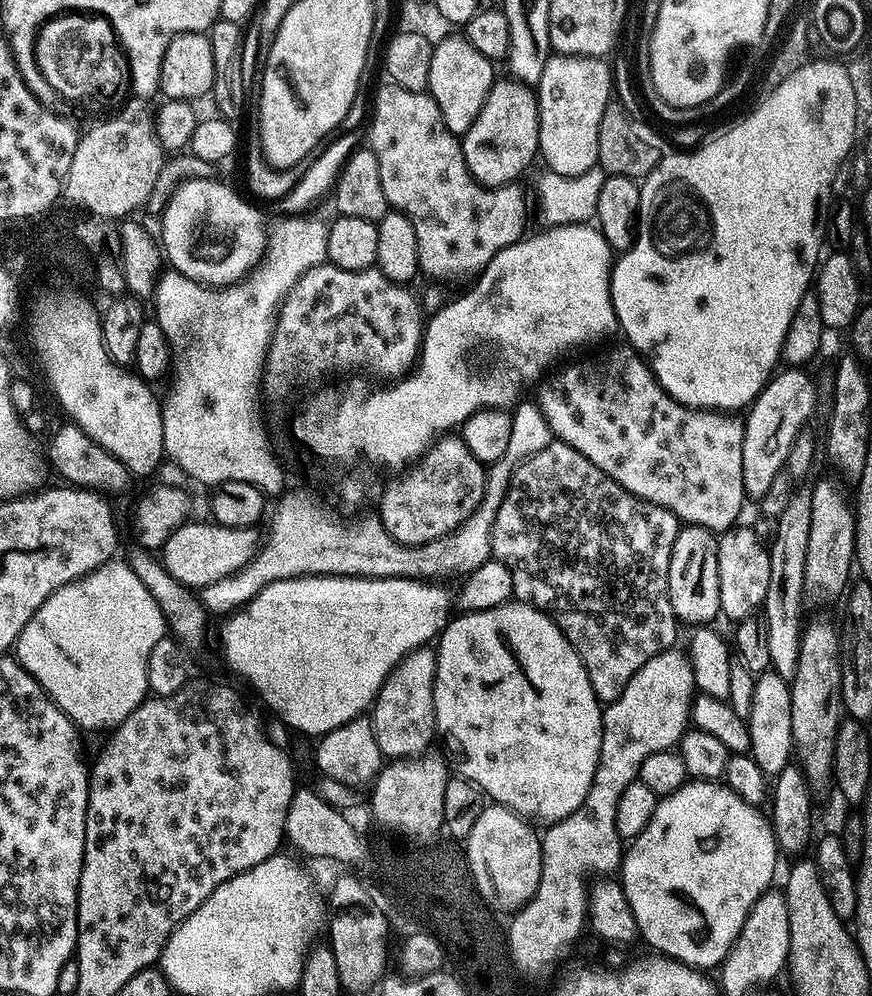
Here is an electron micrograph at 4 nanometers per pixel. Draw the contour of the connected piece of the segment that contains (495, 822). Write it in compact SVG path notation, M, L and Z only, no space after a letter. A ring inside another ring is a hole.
M495 802L484 806L472 824L473 829L466 841L466 859L472 883L489 909L502 912L500 914L515 913L531 900L540 885L541 837L525 817Z

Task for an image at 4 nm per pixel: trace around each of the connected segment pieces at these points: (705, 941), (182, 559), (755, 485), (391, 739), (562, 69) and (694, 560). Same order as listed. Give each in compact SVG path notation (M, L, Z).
M693 779L691 782L684 783L678 790L674 790L674 794L661 796L657 799L654 814L650 818L650 822L646 822L646 830L642 830L642 834L638 834L635 840L627 845L626 851L622 856L622 873L624 872L622 885L624 894L628 899L630 910L633 911L633 916L636 919L639 935L642 937L642 940L644 936L645 942L652 947L649 949L670 956L673 960L681 960L682 963L689 964L691 968L712 970L708 968L714 967L713 969L715 969L717 966L723 965L733 942L738 938L738 934L754 906L754 902L764 891L768 890L769 886L773 883L772 875L776 872L778 847L775 835L772 833L769 817L765 813L763 816L759 810L760 808L757 805L745 801L732 788L728 787L726 783L715 780Z
M185 522L175 528L162 549L164 566L187 588L201 590L208 584L228 578L233 573L241 571L258 552L258 548L252 544L252 533L257 530L255 527L226 528L215 522L192 523Z
M761 393L756 395L747 412L742 442L742 486L749 501L759 502L768 491L774 474L785 467L790 446L797 443L794 430L802 430L814 413L802 410L802 396L764 396Z
M423 646L407 652L384 680L380 693L370 709L370 721L377 744L384 758L407 758L419 755L437 731L434 710L434 682L436 681L436 653Z
M549 55L546 66L542 70L542 78L538 85L538 103L540 106L540 147L539 155L549 164L551 171L557 176L577 176L586 174L586 170L597 167L598 130L602 122L602 114L613 99L612 72L604 65L603 59L594 56Z
M704 528L704 536L684 536L679 532L672 547L668 571L668 597L672 612L679 623L706 626L719 615L719 562L717 535Z

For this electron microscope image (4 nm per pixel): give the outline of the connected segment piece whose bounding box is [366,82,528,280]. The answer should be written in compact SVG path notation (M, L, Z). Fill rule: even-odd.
M388 82L385 88L380 88L376 92L376 101L372 104L372 125L366 132L366 140L370 145L374 158L378 158L378 174L382 174L382 191L386 194L389 205L395 211L401 212L403 216L408 216L414 225L414 234L418 238L418 258L420 259L420 272L428 275L432 280L464 280L467 276L471 278L479 277L485 266L492 261L502 249L511 244L517 244L525 235L524 227L528 224L528 200L524 197L524 192L519 187L519 183L513 182L505 184L503 188L486 188L479 184L472 176L466 166L464 157L464 146L461 137L454 135L446 126L434 98L427 92L411 92L402 86Z

